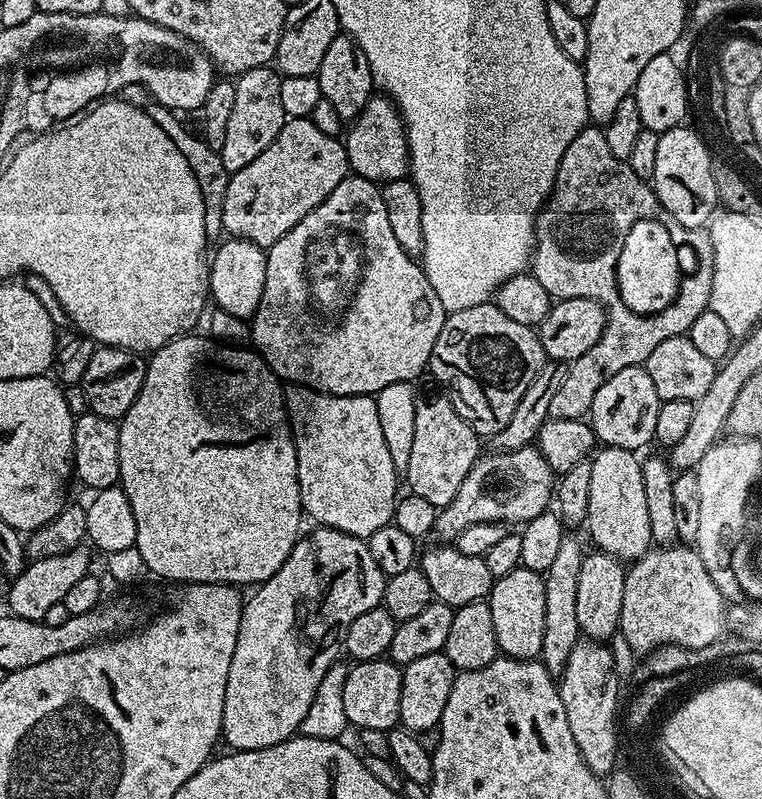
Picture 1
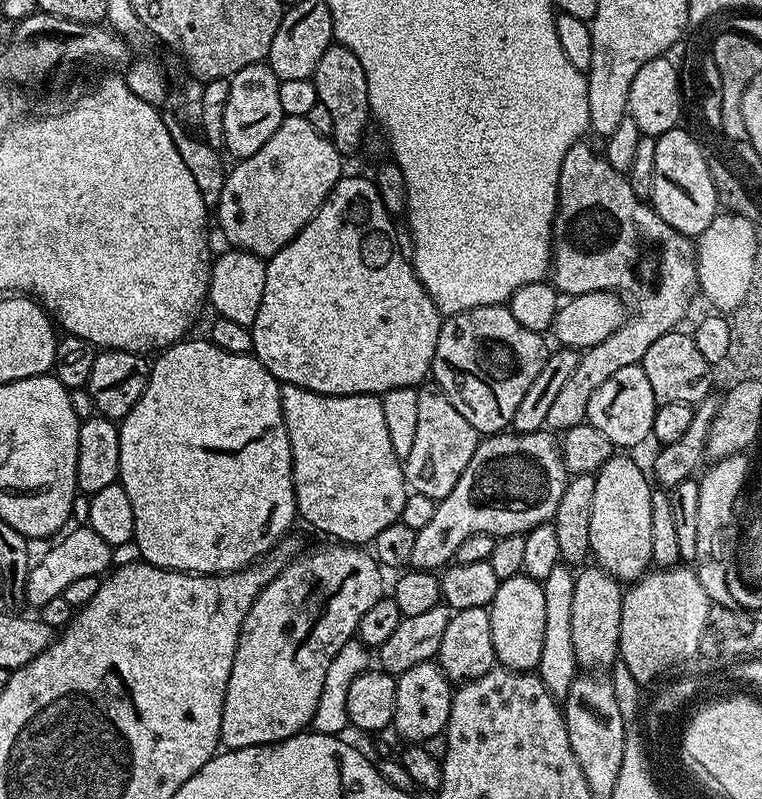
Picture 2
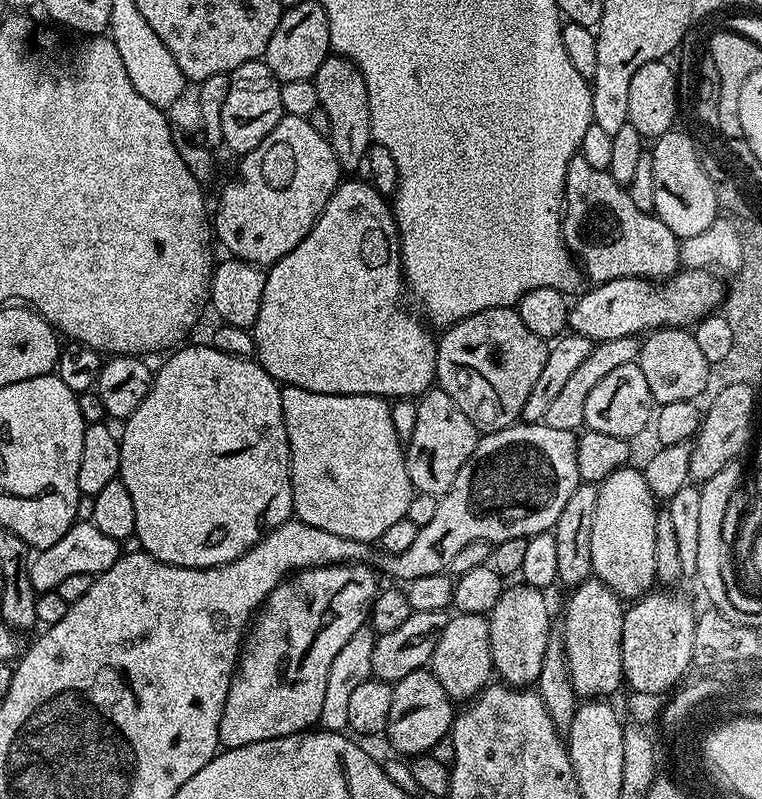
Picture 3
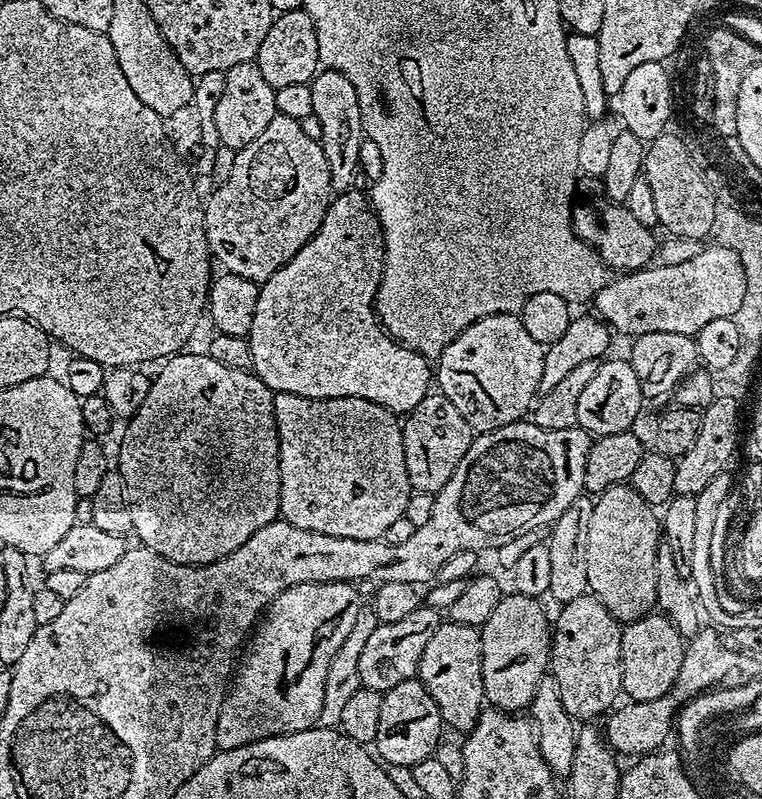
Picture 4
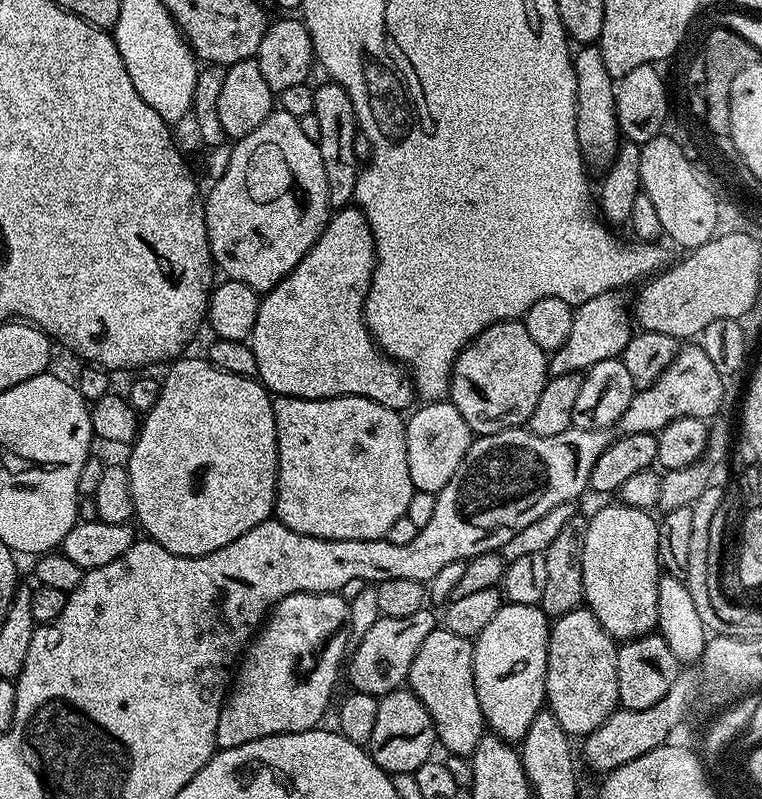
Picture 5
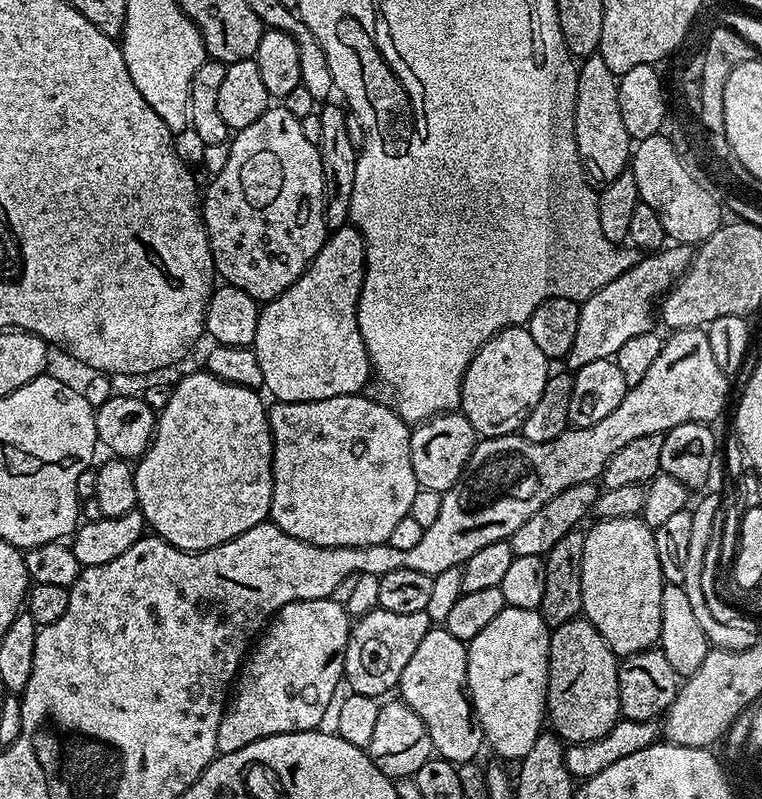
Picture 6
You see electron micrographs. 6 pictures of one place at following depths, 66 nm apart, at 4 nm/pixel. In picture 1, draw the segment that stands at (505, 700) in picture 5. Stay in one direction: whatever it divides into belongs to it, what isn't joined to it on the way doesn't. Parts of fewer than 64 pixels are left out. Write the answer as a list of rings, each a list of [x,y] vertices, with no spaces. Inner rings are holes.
[[[523,566],[510,570],[510,574],[495,577],[487,601],[490,606],[490,618],[494,618],[497,649],[505,657],[513,660],[535,660],[542,650],[542,626],[546,626],[546,590],[541,573],[532,572]]]

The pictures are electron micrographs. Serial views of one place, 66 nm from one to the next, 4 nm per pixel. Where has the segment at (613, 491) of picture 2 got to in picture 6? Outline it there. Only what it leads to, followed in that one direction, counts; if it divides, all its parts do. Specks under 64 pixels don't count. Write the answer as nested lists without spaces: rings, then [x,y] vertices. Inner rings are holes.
[[[640,516],[630,518],[597,519],[592,529],[584,532],[582,558],[582,616],[602,634],[606,646],[617,658],[633,656],[647,648],[659,645],[662,630],[662,590],[664,575],[658,566],[658,553],[654,546],[654,529]]]

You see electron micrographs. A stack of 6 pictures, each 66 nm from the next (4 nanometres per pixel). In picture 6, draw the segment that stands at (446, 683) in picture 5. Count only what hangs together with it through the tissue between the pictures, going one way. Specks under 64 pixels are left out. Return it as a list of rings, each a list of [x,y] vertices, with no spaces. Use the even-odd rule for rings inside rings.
[[[433,626],[429,628],[426,638],[414,650],[406,670],[398,685],[399,699],[403,700],[426,726],[430,734],[433,753],[441,760],[449,760],[457,766],[468,761],[475,761],[480,747],[485,747],[484,732],[476,721],[476,712],[472,708],[472,699],[468,696],[468,679],[466,662],[468,646],[465,641],[454,638],[447,628]]]

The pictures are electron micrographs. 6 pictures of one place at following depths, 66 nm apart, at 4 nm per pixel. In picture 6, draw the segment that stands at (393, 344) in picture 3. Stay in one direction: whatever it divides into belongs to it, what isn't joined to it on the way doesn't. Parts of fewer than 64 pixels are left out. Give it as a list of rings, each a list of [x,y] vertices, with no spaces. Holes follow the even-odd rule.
[[[345,226],[335,229],[325,239],[322,250],[318,250],[318,254],[309,262],[308,269],[281,296],[267,301],[260,308],[254,347],[269,397],[276,396],[272,398],[279,403],[289,404],[354,396],[365,391],[364,383],[370,380],[372,363],[368,360],[366,346],[358,330],[356,313],[363,281],[364,239],[357,228]]]

